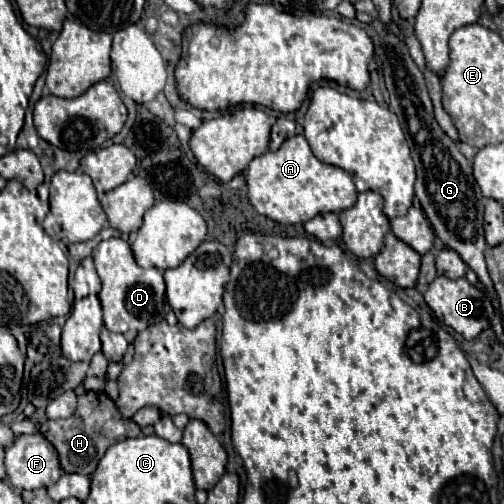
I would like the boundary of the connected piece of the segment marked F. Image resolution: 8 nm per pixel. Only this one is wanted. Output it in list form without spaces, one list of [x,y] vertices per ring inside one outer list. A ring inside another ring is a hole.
[[[43,434],[17,436],[5,450],[5,468],[11,486],[21,490],[53,486],[61,478],[57,450]]]

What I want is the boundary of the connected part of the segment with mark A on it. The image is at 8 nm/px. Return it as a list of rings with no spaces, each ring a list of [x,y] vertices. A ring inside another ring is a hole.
[[[293,136],[277,152],[265,152],[253,158],[247,168],[247,188],[253,208],[279,224],[303,224],[317,214],[343,212],[357,200],[351,176],[341,168],[319,162],[305,136]]]

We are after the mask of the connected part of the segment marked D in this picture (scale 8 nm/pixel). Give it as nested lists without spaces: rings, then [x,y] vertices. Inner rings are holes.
[[[109,238],[103,240],[93,250],[93,260],[97,274],[103,282],[103,288],[99,292],[99,300],[103,310],[103,322],[107,330],[111,332],[141,332],[151,324],[157,324],[165,320],[169,314],[169,304],[165,298],[165,280],[163,272],[157,268],[141,268],[135,262],[135,256],[131,252],[131,246],[121,238]]]

